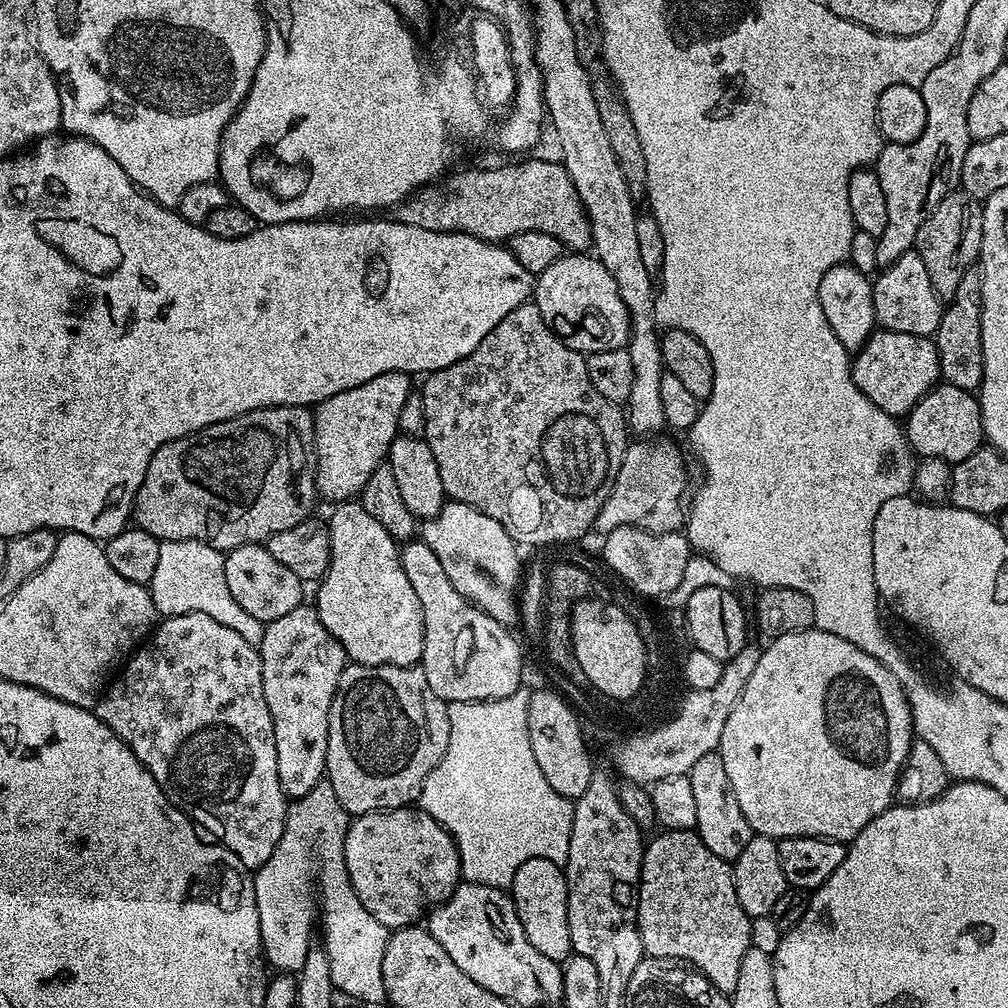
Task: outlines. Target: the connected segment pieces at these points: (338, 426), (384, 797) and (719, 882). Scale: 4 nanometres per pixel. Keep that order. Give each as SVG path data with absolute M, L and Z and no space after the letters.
M407 372L378 374L354 390L326 398L315 405L312 421L316 431L316 490L321 501L348 502L359 497L370 474L385 463L390 446L400 432L398 414L414 388Z
M349 663L342 670L328 715L328 745L324 771L326 782L334 786L338 802L349 817L365 816L367 812L389 812L395 808L415 805L420 791L434 766L442 762L450 742L448 704L426 682L423 667L366 666Z
M664 830L659 834L661 836L656 836L653 840L649 839L647 841L642 870L640 871L640 897L638 898L638 906L636 907L636 927L640 930L640 941L644 947L644 951L652 958L663 958L668 962L683 962L685 965L691 966L696 971L701 972L717 990L725 994L731 994L734 986L738 986L738 966L742 966L742 957L746 954L746 950L752 947L752 920L746 914L746 910L742 910L742 902L738 902L738 894L734 890L732 864L729 861L718 858L718 854L714 854L714 850L706 850L702 838L695 831Z

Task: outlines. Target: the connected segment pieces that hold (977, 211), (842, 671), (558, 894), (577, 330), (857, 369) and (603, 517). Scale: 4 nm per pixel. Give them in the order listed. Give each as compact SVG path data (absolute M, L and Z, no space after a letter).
M953 190L925 218L917 232L914 250L926 262L926 271L930 273L930 286L947 302L954 298L954 290L958 290L958 282L962 282L962 274L970 270L979 261L982 246L982 222L984 221L984 205L963 190Z
M815 626L794 634L782 634L769 644L772 645L761 651L758 666L754 666L754 674L750 674L746 690L742 690L734 710L730 710L730 718L726 718L726 726L722 729L718 751L722 766L726 766L726 775L730 777L734 798L738 798L738 807L757 836L768 836L777 842L791 836L817 836L823 840L851 842L863 828L874 822L874 818L878 818L878 814L893 807L896 783L900 781L900 771L904 768L914 739L912 708L908 704L904 688L898 678L894 678L894 674L890 674L890 670L886 670L886 666L878 662L878 658L870 658L870 654L866 654L866 650L858 650L854 642L846 642L846 638L838 638L838 634L830 634Z
M530 858L530 862L522 862L518 874L514 874L510 895L518 922L522 922L522 930L526 930L526 939L538 954L546 954L546 958L557 962L573 955L568 921L568 878L561 865L550 862L550 858Z
M562 258L554 262L546 270L542 270L534 280L534 302L547 322L552 333L563 344L570 346L575 352L591 354L602 350L614 350L627 345L629 336L632 335L632 319L628 316L626 302L622 302L622 294L618 294L618 282L610 278L610 270L598 266L595 259L568 260Z
M877 330L861 346L860 351L855 353L851 365L852 377L858 386L858 390L862 390L862 394L866 394L866 398L870 398L870 402L874 402L878 406L878 410L886 410L886 414L897 418L907 417L908 413L912 411L913 406L931 388L935 388L941 379L938 350L935 343L927 336L898 334L897 332L889 332L887 330Z
M636 438L629 443L618 478L602 510L598 510L594 525L597 533L607 534L622 526L641 528L647 532L679 532L685 527L689 492L684 452L672 440L656 439L660 438Z

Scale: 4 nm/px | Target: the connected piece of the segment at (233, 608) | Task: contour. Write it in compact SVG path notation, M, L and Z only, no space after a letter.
M197 540L163 541L158 550L158 567L154 569L150 585L152 601L161 617L201 612L214 618L214 622L222 622L222 626L234 630L234 634L239 634L250 642L250 646L259 649L265 621L246 614L246 610L234 602L234 594L230 594L230 586L226 586L224 558L225 553Z

